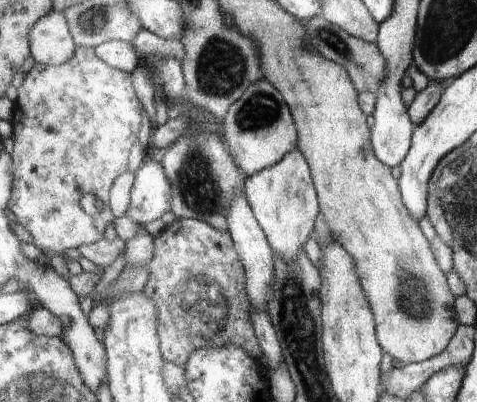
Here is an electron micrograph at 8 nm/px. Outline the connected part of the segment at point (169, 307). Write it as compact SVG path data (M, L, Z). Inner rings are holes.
M177 218L156 237L156 251L149 267L146 297L158 304L162 355L185 366L202 347L243 347L260 358L260 341L251 318L252 304L245 290L246 272L233 235L218 231L203 219Z

